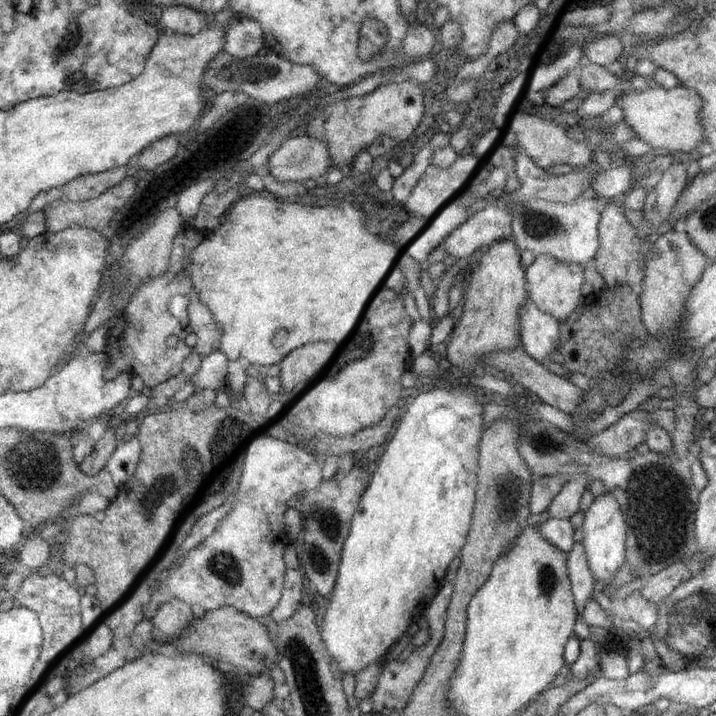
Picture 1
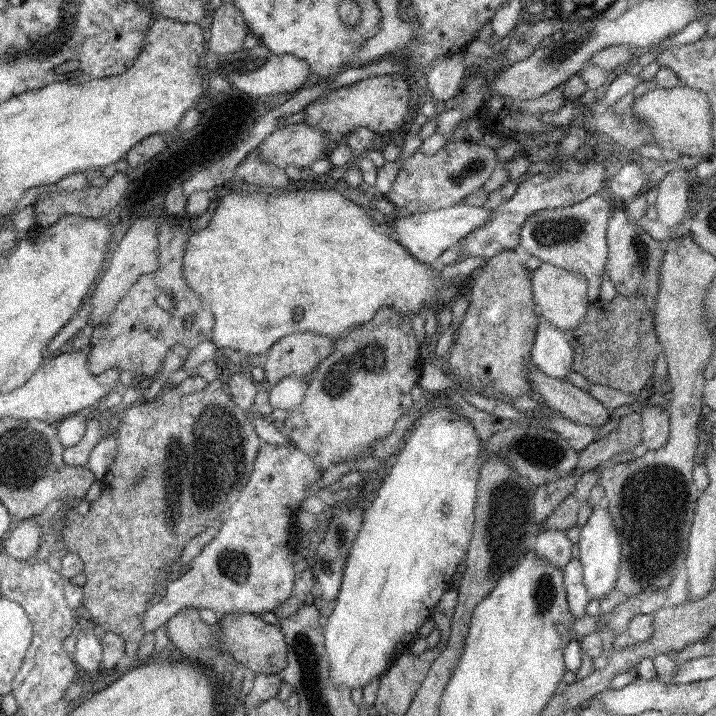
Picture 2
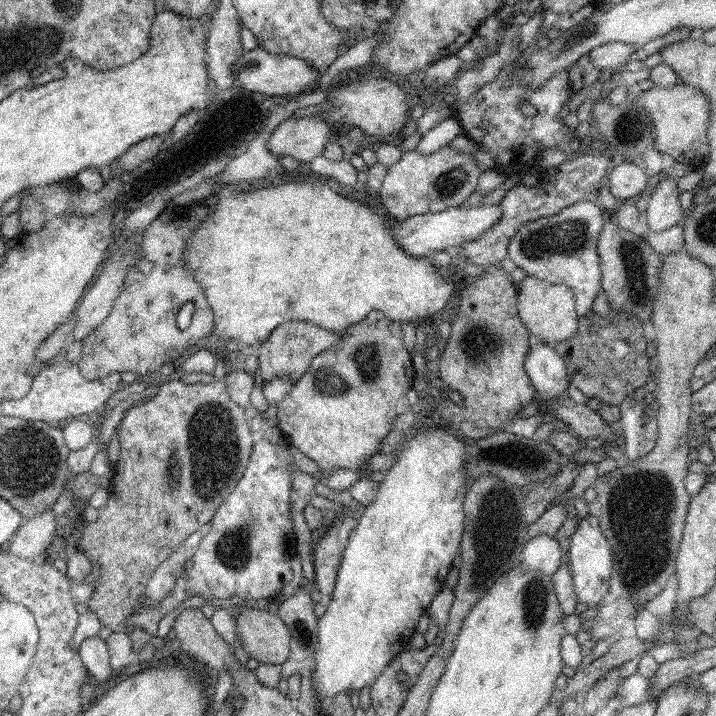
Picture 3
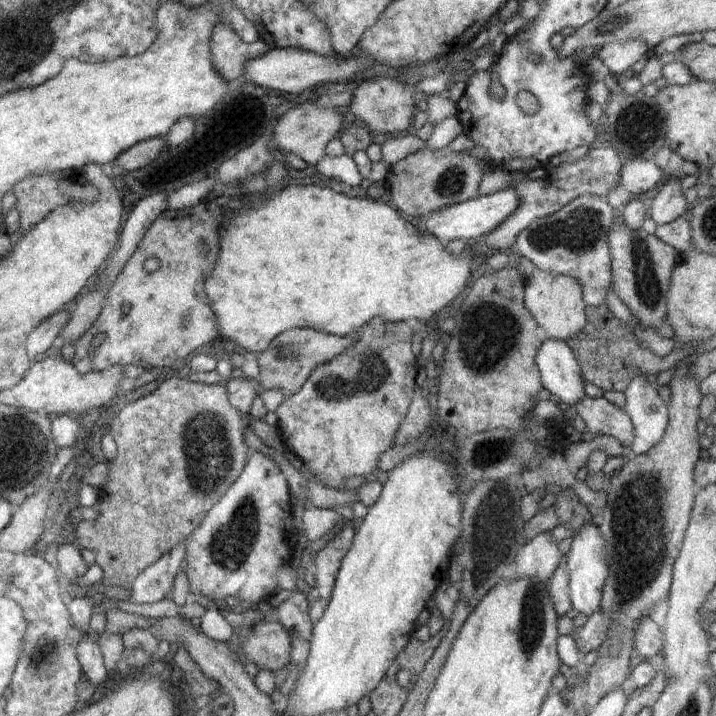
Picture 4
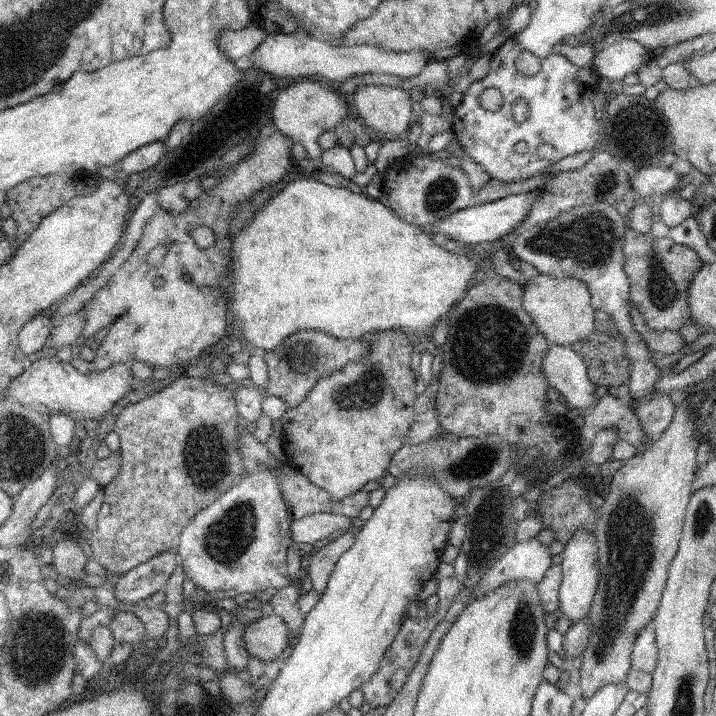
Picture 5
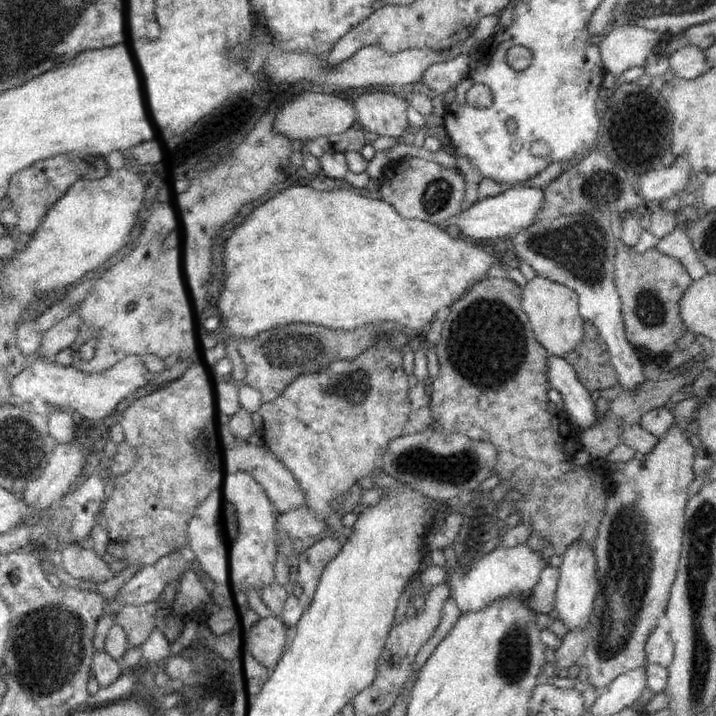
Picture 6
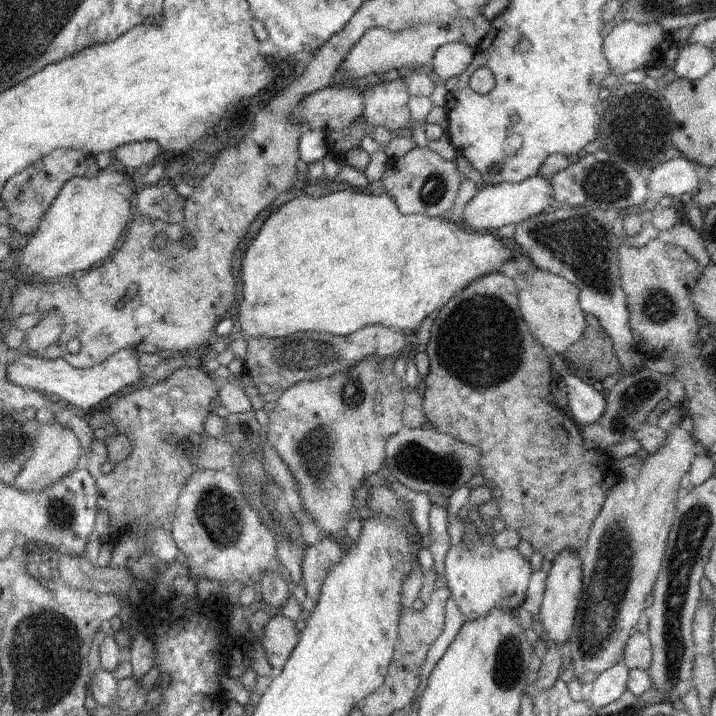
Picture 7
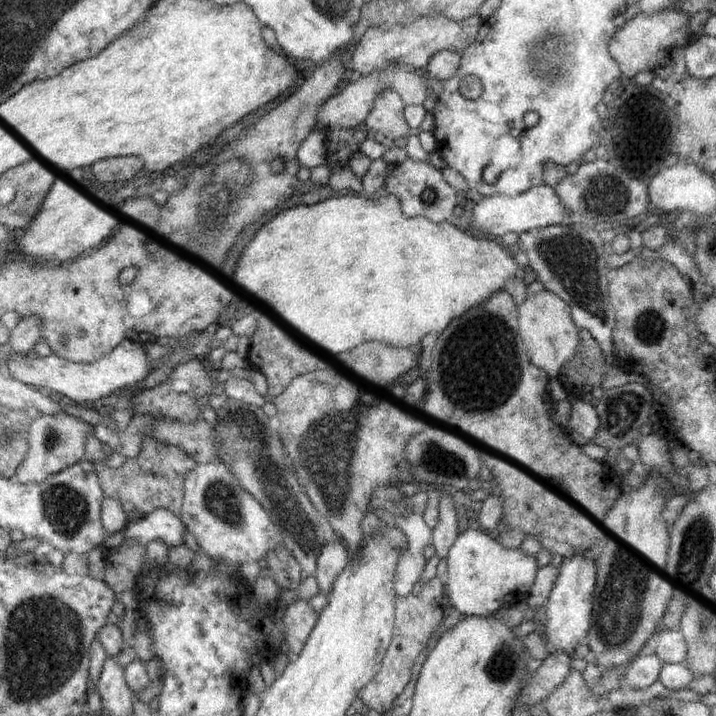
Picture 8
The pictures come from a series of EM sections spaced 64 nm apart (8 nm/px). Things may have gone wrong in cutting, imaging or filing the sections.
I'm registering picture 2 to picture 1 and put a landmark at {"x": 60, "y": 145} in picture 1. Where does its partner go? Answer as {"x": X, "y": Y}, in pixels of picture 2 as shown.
{"x": 58, "y": 140}

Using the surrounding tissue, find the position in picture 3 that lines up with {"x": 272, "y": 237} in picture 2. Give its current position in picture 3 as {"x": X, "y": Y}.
{"x": 270, "y": 230}

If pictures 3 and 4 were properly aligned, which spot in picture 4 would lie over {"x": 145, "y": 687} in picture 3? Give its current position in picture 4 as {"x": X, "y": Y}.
{"x": 139, "y": 688}

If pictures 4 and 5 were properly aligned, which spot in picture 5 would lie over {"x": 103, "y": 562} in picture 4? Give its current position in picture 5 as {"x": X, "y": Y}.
{"x": 100, "y": 558}

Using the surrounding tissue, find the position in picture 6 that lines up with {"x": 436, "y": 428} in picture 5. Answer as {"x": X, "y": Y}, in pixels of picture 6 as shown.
{"x": 430, "y": 421}

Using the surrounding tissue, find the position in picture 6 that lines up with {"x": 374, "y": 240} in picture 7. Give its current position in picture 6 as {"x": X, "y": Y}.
{"x": 375, "y": 237}

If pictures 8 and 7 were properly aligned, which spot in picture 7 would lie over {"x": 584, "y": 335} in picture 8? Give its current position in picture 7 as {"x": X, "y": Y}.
{"x": 592, "y": 319}

